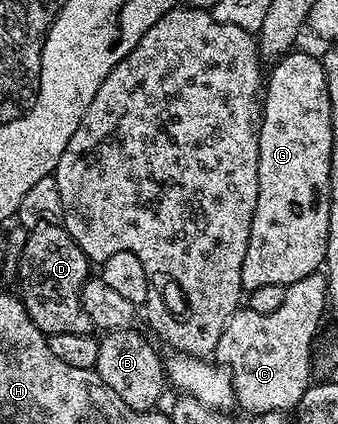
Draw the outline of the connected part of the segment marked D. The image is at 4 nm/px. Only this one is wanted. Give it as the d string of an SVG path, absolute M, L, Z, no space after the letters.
M41 224L29 229L27 242L22 253L18 255L16 276L22 283L20 299L26 305L28 314L36 322L36 326L50 338L60 338L64 334L91 334L95 331L94 323L84 314L82 305L82 287L86 280L91 279L92 261L76 246L76 242L66 232L62 224Z

